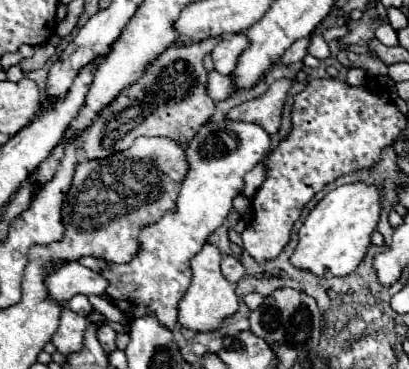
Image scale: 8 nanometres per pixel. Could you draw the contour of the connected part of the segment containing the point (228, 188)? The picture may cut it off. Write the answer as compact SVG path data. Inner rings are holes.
M207 122L185 146L189 170L181 180L177 208L159 222L141 228L139 252L129 264L107 262L107 268L99 270L109 282L103 298L117 306L127 320L135 320L135 308L139 306L139 316L155 316L165 328L173 330L177 326L177 302L191 282L191 258L225 222L233 198L243 188L243 176L269 152L269 144L269 134L257 124Z

